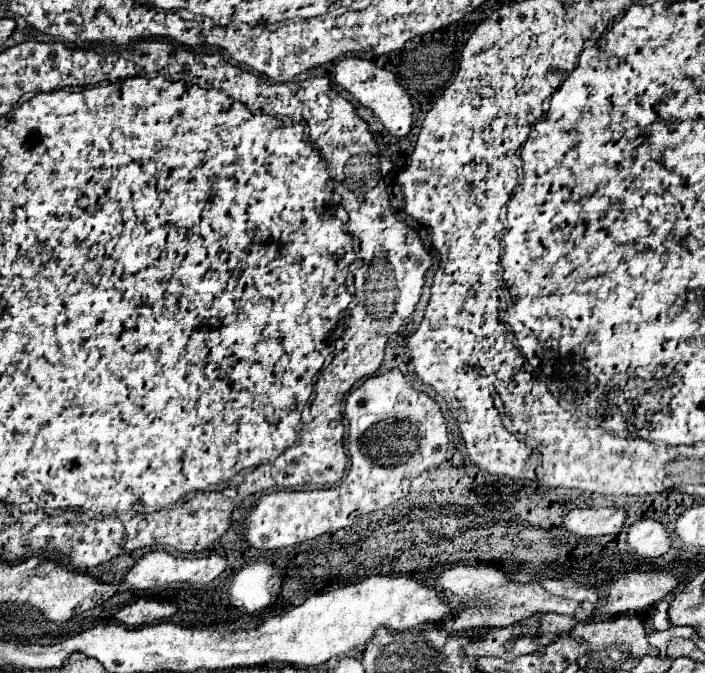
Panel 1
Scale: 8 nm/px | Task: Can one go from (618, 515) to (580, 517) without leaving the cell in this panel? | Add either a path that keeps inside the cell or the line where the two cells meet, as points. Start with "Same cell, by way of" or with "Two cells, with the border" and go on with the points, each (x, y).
Same cell, by way of (605, 523)

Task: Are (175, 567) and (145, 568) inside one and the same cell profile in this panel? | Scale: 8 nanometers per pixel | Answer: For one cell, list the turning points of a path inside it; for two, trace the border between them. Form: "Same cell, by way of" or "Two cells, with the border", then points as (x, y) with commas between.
Same cell, by way of (160, 565)

